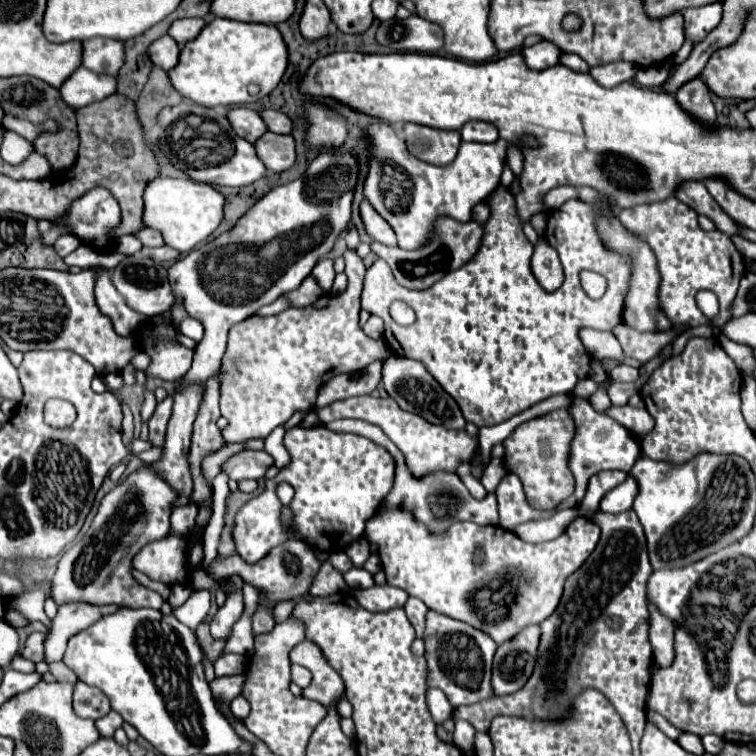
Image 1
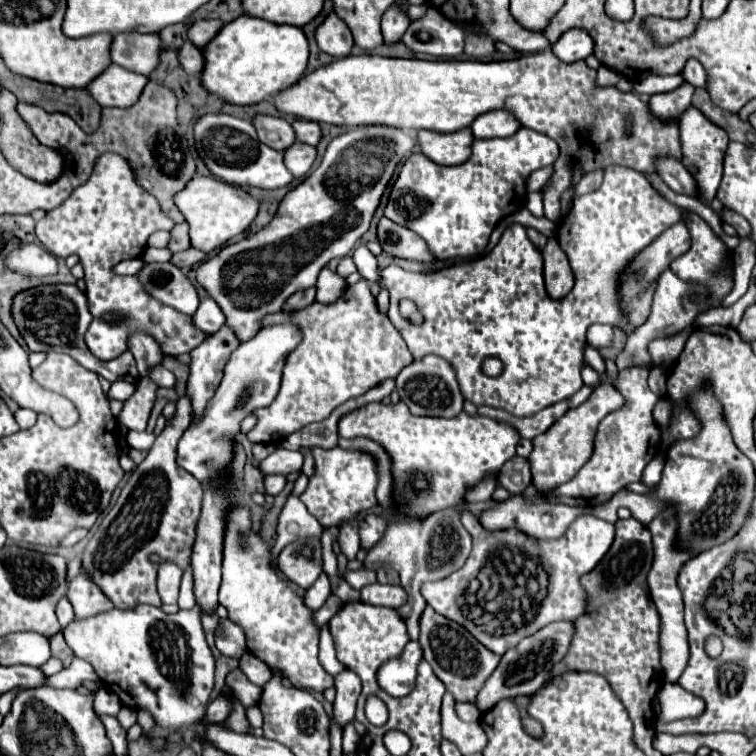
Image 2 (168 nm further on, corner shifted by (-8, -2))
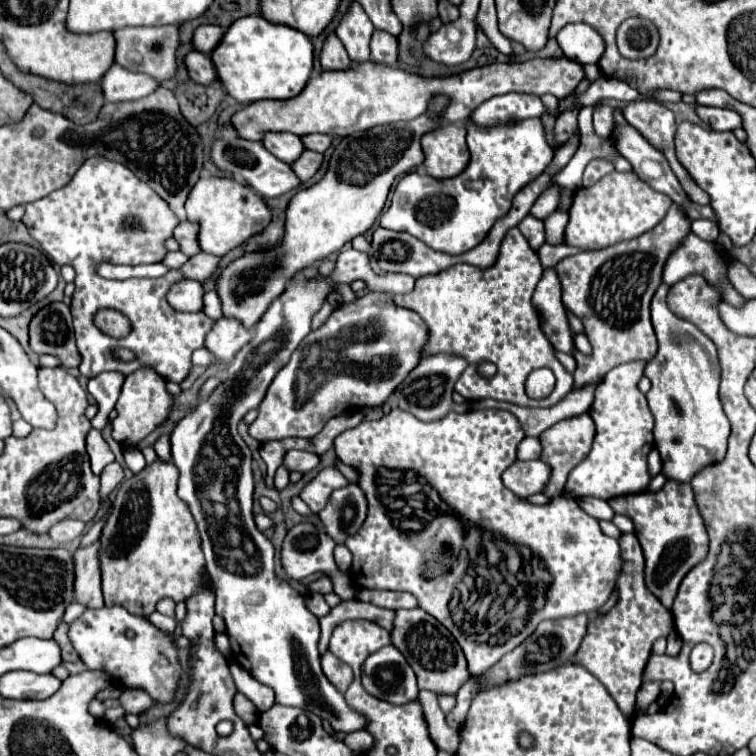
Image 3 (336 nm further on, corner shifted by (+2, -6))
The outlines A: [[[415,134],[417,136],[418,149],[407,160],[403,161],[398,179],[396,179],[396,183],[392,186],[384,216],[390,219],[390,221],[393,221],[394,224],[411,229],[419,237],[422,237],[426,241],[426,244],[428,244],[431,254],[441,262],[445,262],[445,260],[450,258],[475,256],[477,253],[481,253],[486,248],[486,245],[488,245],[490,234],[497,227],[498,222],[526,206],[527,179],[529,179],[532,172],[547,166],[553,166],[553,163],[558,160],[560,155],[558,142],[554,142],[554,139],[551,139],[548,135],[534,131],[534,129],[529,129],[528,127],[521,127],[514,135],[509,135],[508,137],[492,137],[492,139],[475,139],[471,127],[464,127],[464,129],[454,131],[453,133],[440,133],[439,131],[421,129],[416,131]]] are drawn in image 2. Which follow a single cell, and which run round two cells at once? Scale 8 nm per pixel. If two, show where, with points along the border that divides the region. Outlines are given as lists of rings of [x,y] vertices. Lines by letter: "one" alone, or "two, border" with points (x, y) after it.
A: two, border (475, 139), (471, 144), (470, 156), (465, 161), (455, 165), (438, 164), (417, 150)

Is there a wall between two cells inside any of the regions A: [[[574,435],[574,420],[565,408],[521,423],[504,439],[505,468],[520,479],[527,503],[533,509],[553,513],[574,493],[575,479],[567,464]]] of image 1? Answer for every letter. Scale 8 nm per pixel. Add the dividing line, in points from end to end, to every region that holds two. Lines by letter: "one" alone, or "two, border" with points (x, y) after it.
A: one

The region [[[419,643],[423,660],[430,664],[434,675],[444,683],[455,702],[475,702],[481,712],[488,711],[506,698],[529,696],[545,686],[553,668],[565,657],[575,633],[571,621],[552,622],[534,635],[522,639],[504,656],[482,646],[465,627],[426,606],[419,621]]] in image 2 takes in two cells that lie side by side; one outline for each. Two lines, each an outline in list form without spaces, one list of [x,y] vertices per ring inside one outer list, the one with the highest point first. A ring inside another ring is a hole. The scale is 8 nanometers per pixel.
[[[426,606],[419,621],[419,643],[423,660],[430,664],[434,675],[444,683],[455,702],[475,702],[486,679],[498,667],[501,656],[482,646],[465,627]]]
[[[571,621],[552,622],[544,626],[534,635],[522,639],[518,645],[509,649],[501,656],[498,667],[486,679],[478,692],[475,705],[481,712],[488,711],[506,698],[529,696],[531,693],[545,686],[551,678],[553,668],[565,657],[570,648],[575,633],[574,623]]]

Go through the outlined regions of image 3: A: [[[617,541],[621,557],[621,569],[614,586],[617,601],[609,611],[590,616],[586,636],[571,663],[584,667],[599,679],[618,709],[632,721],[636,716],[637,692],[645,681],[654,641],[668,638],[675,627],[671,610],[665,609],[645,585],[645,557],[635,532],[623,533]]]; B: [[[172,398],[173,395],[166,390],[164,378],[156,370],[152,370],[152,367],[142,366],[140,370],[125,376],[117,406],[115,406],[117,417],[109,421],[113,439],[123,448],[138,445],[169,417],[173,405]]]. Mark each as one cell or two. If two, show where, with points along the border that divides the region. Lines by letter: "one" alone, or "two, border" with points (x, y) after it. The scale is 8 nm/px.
A: one
B: one

